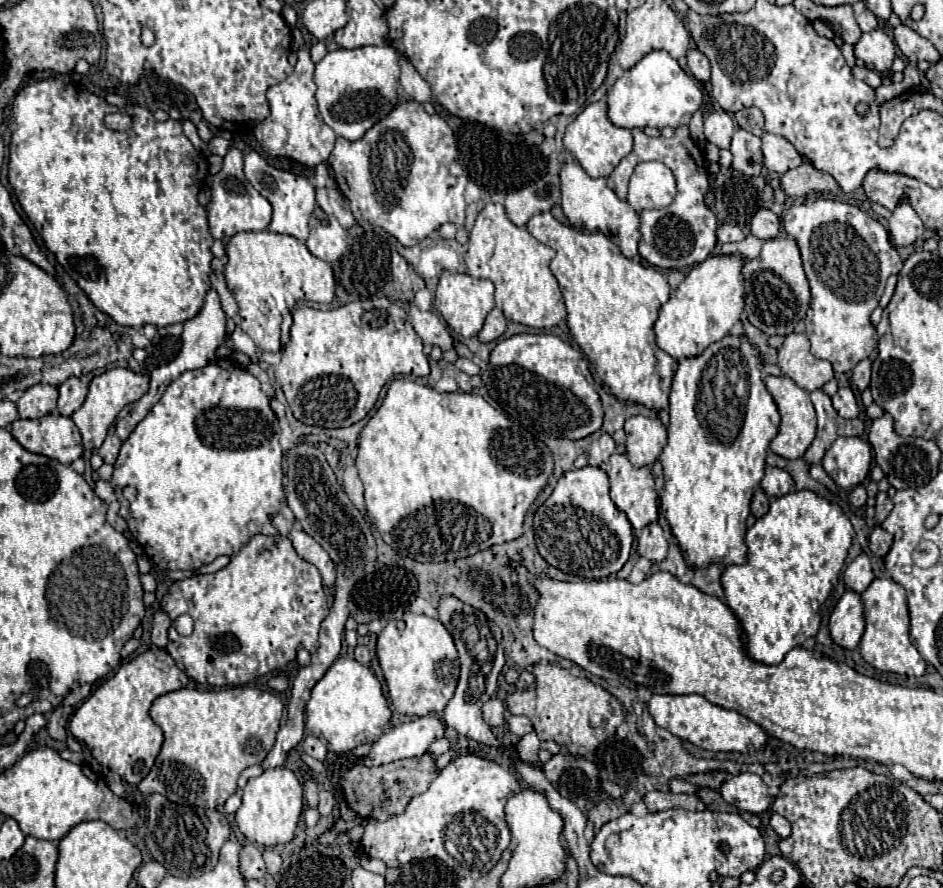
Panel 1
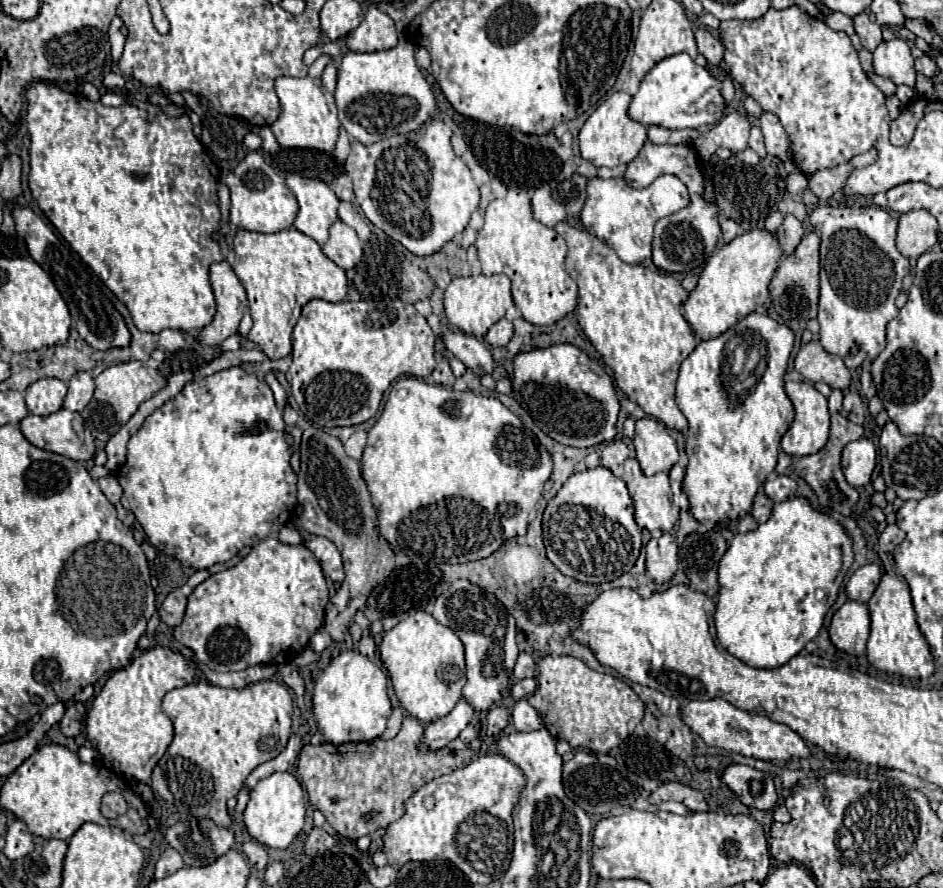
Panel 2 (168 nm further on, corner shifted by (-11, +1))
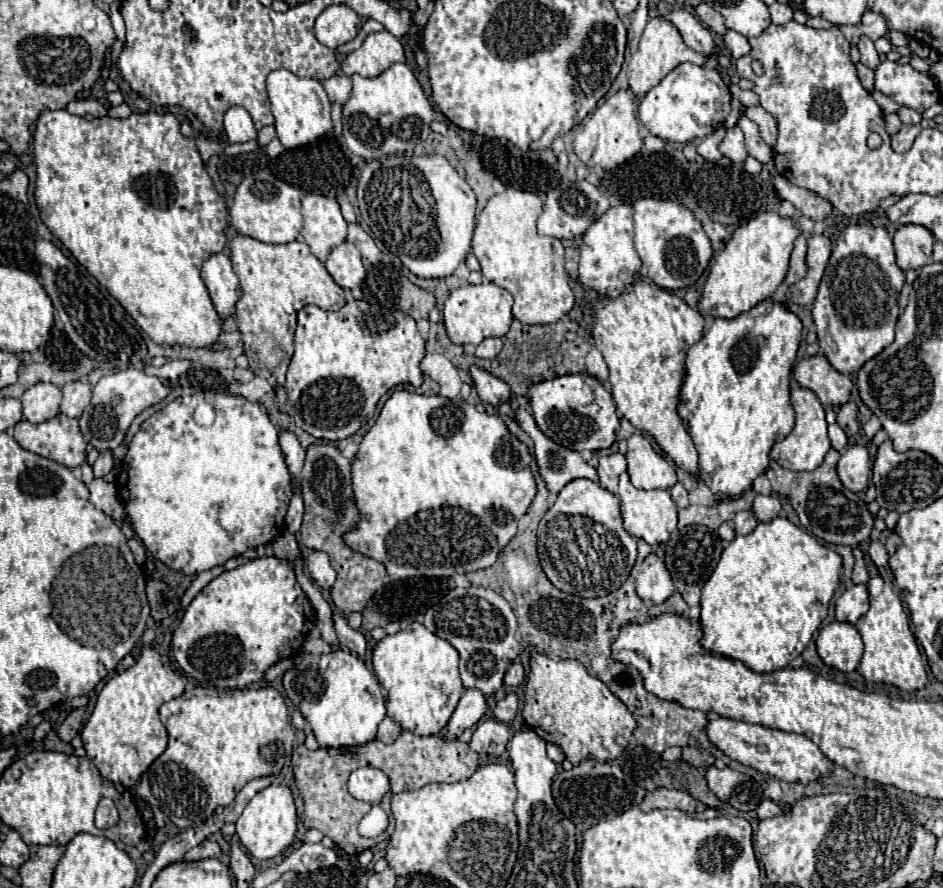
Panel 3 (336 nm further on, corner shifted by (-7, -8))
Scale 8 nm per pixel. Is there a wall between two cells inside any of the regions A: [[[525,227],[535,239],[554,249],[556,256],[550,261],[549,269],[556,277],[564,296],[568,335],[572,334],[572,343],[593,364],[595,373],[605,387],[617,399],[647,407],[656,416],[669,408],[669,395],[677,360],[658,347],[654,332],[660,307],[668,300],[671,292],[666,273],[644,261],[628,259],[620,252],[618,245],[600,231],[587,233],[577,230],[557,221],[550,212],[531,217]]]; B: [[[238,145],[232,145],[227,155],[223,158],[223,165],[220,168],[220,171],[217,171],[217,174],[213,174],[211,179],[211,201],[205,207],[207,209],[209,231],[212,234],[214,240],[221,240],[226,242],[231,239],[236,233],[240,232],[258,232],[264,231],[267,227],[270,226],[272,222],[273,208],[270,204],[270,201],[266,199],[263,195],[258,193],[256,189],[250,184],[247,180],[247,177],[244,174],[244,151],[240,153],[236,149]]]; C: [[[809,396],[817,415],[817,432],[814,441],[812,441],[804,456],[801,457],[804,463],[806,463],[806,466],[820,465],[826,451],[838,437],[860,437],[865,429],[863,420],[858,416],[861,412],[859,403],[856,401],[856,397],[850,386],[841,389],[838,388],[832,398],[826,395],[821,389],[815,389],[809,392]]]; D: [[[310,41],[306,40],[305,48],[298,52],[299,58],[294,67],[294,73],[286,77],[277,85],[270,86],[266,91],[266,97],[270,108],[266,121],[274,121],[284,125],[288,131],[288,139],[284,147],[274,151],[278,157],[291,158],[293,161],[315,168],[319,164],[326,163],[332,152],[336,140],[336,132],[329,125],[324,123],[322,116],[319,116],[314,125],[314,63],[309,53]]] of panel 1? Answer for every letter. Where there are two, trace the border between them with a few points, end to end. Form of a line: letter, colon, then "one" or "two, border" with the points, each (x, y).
A: one
B: one
C: two, border (831, 398), (832, 406), (840, 416), (843, 418), (858, 418)
D: one

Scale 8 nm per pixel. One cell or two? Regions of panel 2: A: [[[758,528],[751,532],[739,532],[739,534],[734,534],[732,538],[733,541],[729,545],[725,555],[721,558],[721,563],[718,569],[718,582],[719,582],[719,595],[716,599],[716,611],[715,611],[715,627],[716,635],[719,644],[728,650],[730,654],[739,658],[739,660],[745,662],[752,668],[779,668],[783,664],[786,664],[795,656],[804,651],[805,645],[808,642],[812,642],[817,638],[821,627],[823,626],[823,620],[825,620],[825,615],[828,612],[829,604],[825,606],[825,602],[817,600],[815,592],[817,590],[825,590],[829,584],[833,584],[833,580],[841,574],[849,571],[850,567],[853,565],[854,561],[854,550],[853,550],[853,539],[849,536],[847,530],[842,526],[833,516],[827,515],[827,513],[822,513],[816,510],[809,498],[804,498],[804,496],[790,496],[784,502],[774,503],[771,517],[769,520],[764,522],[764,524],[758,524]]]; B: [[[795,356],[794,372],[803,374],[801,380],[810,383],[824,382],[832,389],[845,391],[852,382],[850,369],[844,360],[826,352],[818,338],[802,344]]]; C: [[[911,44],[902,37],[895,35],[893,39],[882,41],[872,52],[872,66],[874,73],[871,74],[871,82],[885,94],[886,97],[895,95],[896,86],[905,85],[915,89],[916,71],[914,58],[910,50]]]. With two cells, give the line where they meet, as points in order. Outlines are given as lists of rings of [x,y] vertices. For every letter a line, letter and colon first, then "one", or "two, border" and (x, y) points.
A: one
B: one
C: two, border (874, 73), (888, 77), (896, 85)

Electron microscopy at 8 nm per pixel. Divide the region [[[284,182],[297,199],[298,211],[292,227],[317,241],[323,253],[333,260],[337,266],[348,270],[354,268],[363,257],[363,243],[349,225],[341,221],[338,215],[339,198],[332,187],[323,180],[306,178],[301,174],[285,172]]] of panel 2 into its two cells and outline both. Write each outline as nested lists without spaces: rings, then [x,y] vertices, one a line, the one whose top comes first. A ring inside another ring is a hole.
[[[291,172],[283,175],[286,186],[297,199],[298,211],[292,227],[313,238],[322,247],[327,242],[329,227],[340,220],[339,198],[323,180]]]
[[[340,219],[329,227],[329,236],[322,249],[337,266],[348,270],[361,261],[364,255],[362,245],[353,228]]]

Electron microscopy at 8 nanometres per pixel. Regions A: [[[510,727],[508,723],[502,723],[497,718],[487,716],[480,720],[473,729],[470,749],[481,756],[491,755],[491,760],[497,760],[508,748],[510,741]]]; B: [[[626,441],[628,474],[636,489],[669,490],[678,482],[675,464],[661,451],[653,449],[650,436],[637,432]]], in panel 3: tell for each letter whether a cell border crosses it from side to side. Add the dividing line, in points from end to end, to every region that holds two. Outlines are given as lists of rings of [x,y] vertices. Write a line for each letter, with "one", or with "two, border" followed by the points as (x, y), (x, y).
A: one
B: one

